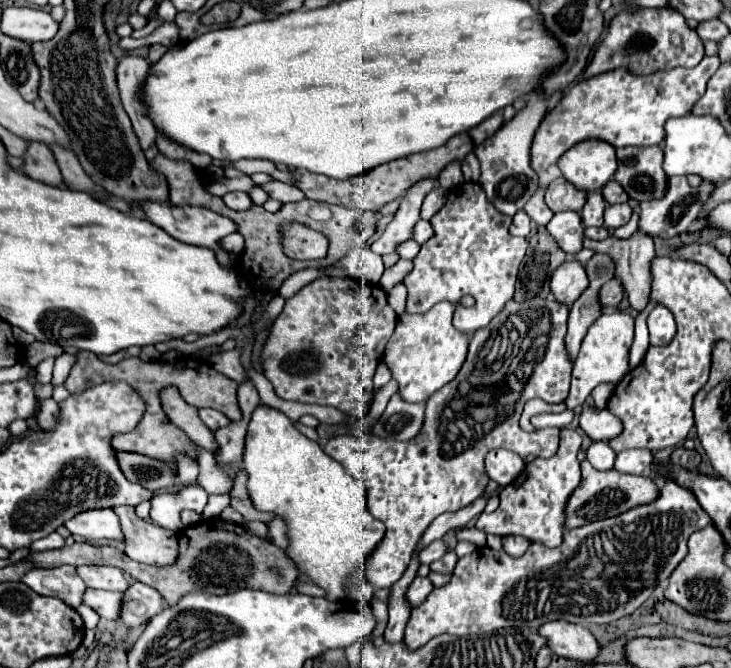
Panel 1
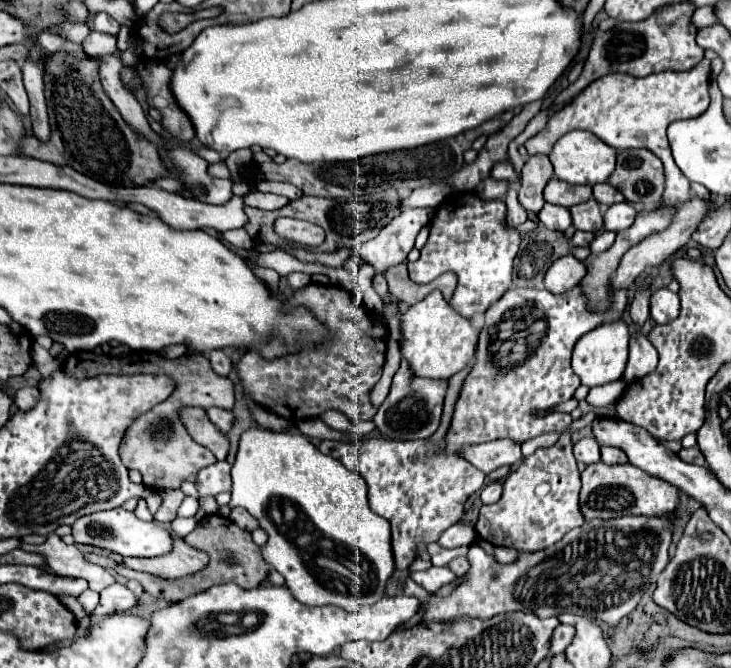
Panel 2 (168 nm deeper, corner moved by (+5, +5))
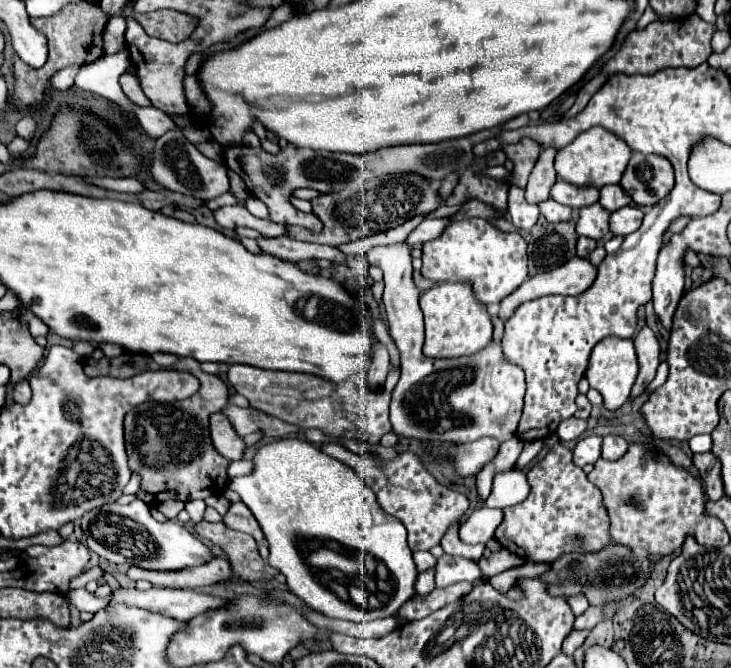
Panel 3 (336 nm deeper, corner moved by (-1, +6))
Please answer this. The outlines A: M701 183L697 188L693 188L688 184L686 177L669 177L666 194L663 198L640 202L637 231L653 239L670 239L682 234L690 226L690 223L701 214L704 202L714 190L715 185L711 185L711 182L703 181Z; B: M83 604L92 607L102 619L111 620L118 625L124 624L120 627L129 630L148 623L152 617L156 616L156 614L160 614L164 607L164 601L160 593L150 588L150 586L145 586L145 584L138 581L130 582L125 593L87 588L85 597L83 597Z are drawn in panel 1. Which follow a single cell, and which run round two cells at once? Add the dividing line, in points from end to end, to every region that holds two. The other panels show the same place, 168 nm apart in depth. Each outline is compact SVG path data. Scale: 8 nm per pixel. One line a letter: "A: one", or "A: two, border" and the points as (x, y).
A: one
B: two, border (125, 593), (121, 601), (120, 617), (116, 622)

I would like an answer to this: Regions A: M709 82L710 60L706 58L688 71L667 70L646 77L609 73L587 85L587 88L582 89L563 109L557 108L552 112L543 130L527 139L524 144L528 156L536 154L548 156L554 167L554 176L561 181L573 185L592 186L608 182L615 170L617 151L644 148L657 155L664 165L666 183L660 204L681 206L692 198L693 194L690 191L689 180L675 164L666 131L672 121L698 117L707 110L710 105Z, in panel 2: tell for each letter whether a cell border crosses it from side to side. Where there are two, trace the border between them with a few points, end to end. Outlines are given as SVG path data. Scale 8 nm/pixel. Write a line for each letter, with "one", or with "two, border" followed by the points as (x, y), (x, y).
A: two, border (616, 151), (589, 130), (575, 129), (565, 133), (554, 144), (548, 156)

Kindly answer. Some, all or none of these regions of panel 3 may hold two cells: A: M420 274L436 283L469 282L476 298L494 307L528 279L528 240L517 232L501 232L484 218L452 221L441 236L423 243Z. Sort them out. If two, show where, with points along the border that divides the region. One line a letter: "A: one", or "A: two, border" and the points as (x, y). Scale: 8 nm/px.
A: one

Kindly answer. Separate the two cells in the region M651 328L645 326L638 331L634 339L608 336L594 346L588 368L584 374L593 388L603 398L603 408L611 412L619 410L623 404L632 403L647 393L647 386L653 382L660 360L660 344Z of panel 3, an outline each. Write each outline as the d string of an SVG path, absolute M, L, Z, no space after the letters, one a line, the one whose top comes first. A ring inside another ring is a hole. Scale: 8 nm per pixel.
M645 326L638 331L633 339L639 370L628 398L631 403L635 403L640 396L647 393L647 386L653 382L657 366L661 363L660 344L658 344L658 338L655 335L651 328Z
M608 336L608 338L604 338L594 346L584 376L588 380L590 388L601 394L603 398L602 407L614 413L628 402L632 386L635 384L635 379L637 379L638 370L638 358L633 339Z

